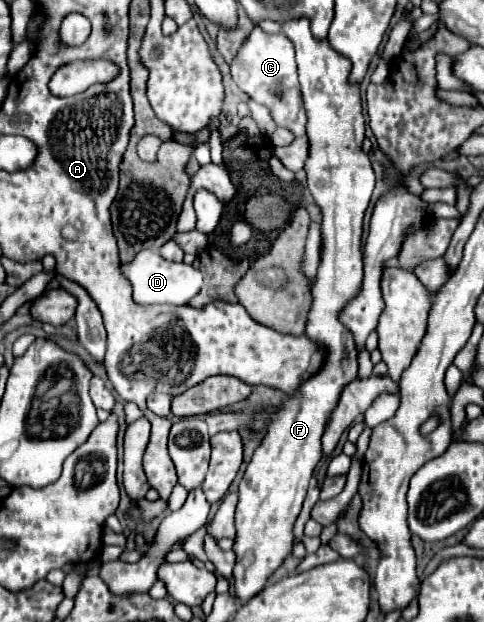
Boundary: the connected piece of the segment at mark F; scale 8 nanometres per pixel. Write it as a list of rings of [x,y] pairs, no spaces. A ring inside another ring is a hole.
[[[307,19],[287,21],[283,33],[297,51],[299,83],[307,111],[309,157],[305,161],[307,187],[321,209],[321,261],[311,287],[313,303],[307,313],[305,335],[327,349],[323,369],[309,377],[299,393],[291,393],[279,411],[271,415],[267,435],[255,449],[251,463],[239,485],[239,503],[235,513],[237,565],[233,571],[235,593],[241,603],[249,601],[263,587],[267,577],[283,563],[293,547],[293,523],[307,495],[309,479],[321,461],[321,435],[325,433],[331,409],[339,403],[339,393],[347,381],[357,377],[359,349],[351,331],[339,321],[339,313],[349,305],[363,283],[363,217],[369,205],[375,173],[369,155],[363,151],[365,119],[361,113],[359,85],[347,85],[351,61],[335,53],[327,41],[313,39]]]

